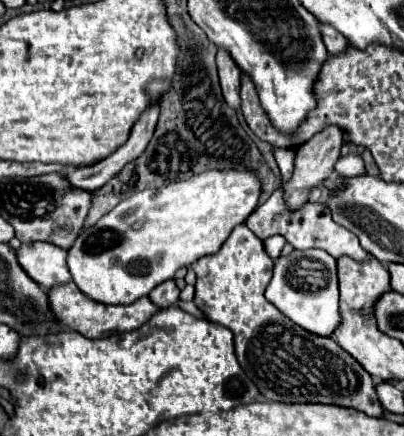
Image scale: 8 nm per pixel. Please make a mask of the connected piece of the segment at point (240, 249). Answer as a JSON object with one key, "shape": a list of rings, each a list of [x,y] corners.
{"shape":[[[242,223],[238,225],[230,237],[224,241],[222,249],[216,255],[202,257],[192,265],[196,271],[196,295],[194,303],[204,313],[206,319],[220,323],[228,327],[234,333],[234,347],[236,357],[244,373],[258,385],[258,391],[268,401],[280,401],[280,403],[324,403],[324,405],[338,405],[362,411],[370,417],[382,415],[382,405],[374,397],[374,383],[372,377],[362,369],[362,365],[348,355],[340,345],[336,345],[328,337],[316,337],[298,325],[294,325],[290,319],[286,319],[270,301],[264,297],[264,289],[270,283],[274,261],[266,255],[262,241]]]}

